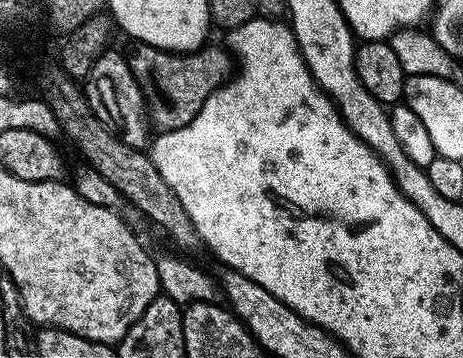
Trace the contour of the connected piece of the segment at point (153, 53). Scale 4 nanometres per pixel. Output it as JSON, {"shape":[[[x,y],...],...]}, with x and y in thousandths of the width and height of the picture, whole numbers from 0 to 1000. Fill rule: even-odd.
{"shape":[[[300,120],[283,131],[287,137],[272,148],[276,184],[281,198],[289,198],[289,221],[298,221],[298,243],[320,299],[320,335],[335,358],[339,349],[346,372],[402,355],[402,344],[436,310],[436,288],[445,288],[462,254],[477,249],[505,204],[503,162],[484,131],[434,131],[421,148],[365,148],[361,137]]]}

